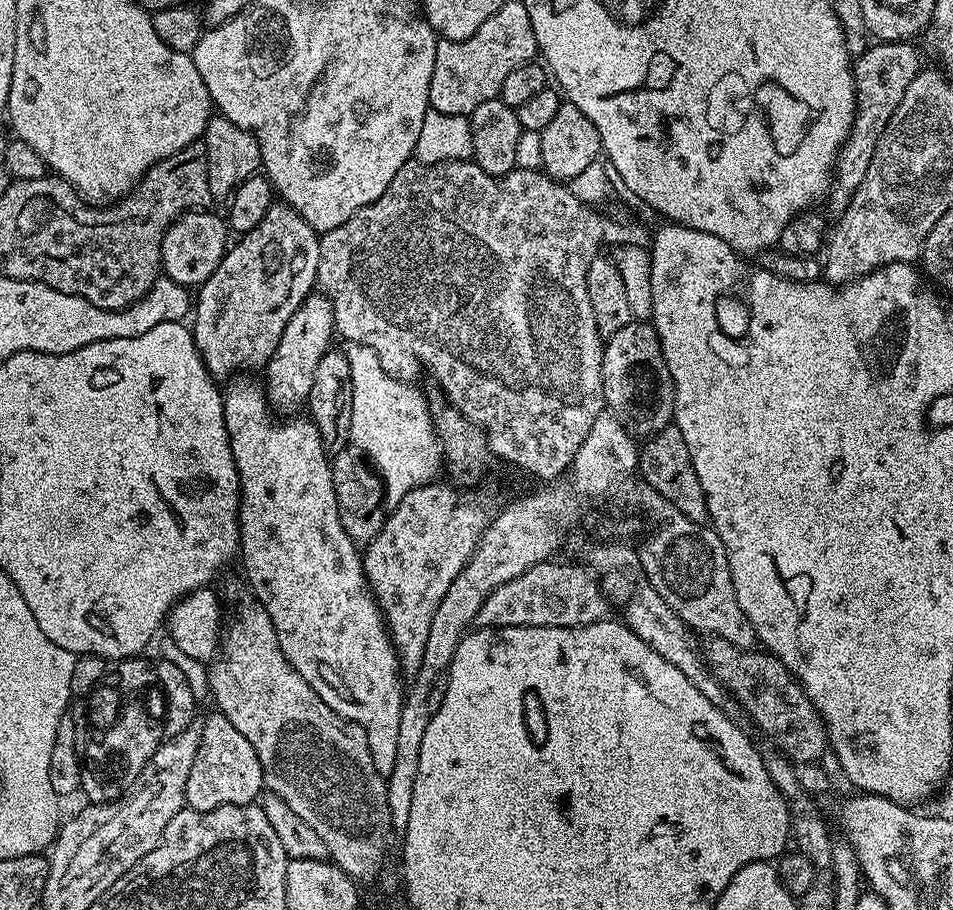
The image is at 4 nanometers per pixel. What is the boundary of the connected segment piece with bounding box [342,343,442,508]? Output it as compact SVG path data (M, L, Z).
M345 343L342 351L346 362L350 362L352 379L348 435L351 447L367 457L372 468L379 473L385 505L396 507L410 490L433 483L440 464L442 468L442 449L432 425L428 400L418 389L412 388L416 386L388 376L386 370L382 370L378 354L374 354L370 346Z

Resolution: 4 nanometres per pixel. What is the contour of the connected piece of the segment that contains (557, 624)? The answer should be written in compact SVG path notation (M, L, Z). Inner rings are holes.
M545 562L535 564L530 570L502 582L482 602L474 621L476 628L509 628L510 626L542 626L543 628L585 628L609 615L610 605L604 597L597 577L587 567L579 568L576 564L556 564Z

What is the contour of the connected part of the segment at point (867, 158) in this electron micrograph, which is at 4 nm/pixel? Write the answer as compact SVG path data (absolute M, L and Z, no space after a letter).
M872 42L862 55L855 57L852 77L856 109L850 134L836 154L834 179L826 197L826 205L833 212L833 217L838 218L846 206L850 206L854 190L862 186L862 178L866 178L866 169L874 159L874 150L878 150L878 138L882 138L882 130L886 130L890 118L894 118L894 110L898 110L898 102L902 102L902 94L906 94L910 82L914 82L920 72L922 61L916 53L916 46L912 42Z

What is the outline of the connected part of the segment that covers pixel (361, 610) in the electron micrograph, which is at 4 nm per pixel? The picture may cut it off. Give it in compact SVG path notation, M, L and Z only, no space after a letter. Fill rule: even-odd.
M236 378L227 389L223 389L224 397L224 421L226 422L226 434L230 437L232 457L236 463L236 473L240 476L240 547L239 559L244 559L244 576L247 587L253 596L262 602L266 614L270 614L270 622L274 622L274 630L278 634L278 642L282 646L282 654L298 670L306 682L342 718L362 726L366 730L366 742L370 748L370 758L374 760L374 770L382 777L387 778L390 770L394 770L394 757L398 742L398 718L402 714L402 702L404 701L405 689L400 688L402 681L400 663L396 658L396 652L391 641L388 639L388 631L384 617L380 614L380 608L376 605L376 597L368 589L368 581L364 579L364 561L361 549L356 549L354 541L348 537L349 529L340 521L338 498L334 494L334 478L332 477L332 465L329 453L324 447L322 438L316 429L316 423L304 414L296 414L291 418L281 418L273 413L268 405L268 397L261 385L252 381L252 378Z

